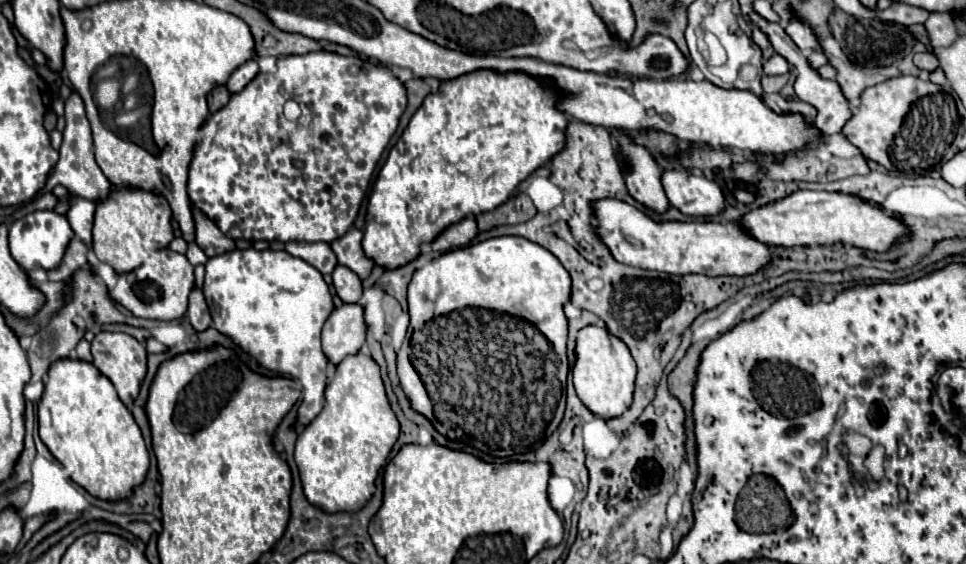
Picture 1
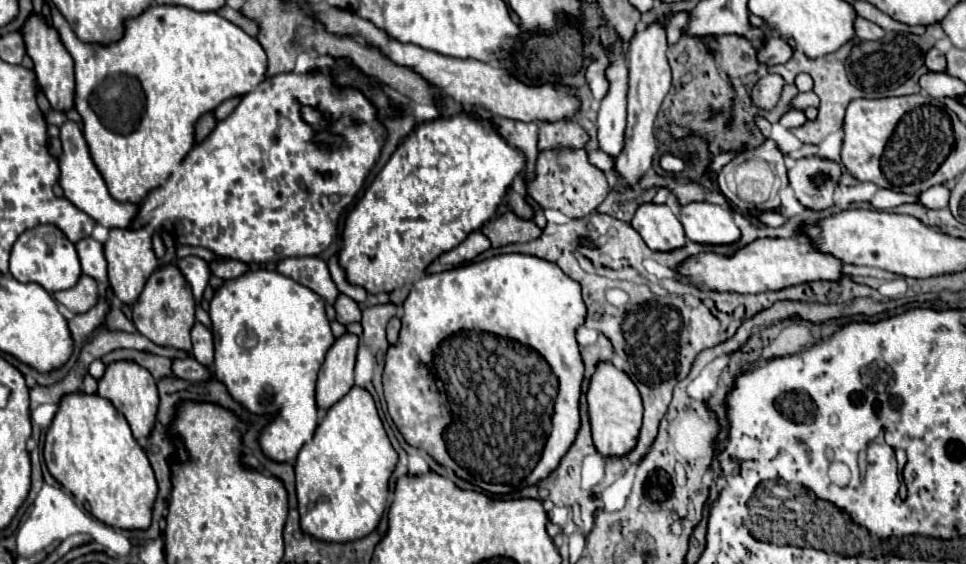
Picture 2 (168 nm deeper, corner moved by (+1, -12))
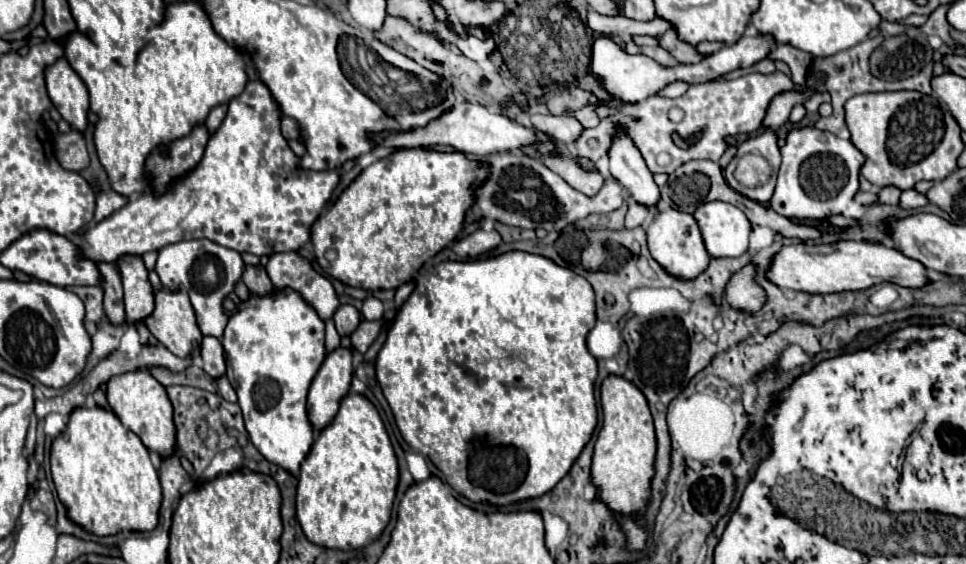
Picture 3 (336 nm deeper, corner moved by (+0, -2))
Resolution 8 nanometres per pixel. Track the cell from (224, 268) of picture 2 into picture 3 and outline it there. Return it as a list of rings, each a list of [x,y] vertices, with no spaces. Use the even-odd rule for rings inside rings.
[[[246,265],[242,273],[242,281],[250,291],[254,291],[254,295],[262,295],[262,291],[270,291],[272,287],[266,269],[262,265]]]

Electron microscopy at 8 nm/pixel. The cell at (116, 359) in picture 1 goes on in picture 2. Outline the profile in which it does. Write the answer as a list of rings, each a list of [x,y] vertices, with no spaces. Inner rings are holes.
[[[115,361],[107,367],[105,375],[99,381],[99,391],[103,399],[111,401],[113,407],[127,419],[133,437],[137,441],[147,439],[155,427],[155,415],[157,415],[157,405],[159,405],[159,395],[157,395],[157,383],[151,377],[151,373],[137,363],[131,361]]]

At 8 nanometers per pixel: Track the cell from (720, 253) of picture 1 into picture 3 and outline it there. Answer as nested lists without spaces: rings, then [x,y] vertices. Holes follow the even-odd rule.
[[[838,241],[826,245],[782,245],[766,271],[766,277],[780,289],[806,291],[806,293],[840,293],[862,291],[870,285],[890,281],[904,287],[922,287],[928,283],[926,269],[914,259],[906,259],[902,253],[888,249],[880,243],[866,241]]]

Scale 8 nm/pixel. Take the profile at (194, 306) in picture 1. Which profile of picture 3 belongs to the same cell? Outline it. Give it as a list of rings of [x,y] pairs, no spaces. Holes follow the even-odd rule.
[[[206,335],[202,339],[202,347],[200,347],[202,359],[204,359],[204,371],[216,379],[220,375],[224,375],[226,371],[226,363],[224,363],[224,355],[222,355],[222,343],[216,337]]]

